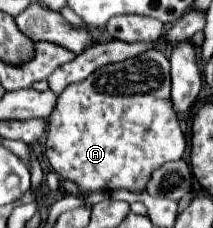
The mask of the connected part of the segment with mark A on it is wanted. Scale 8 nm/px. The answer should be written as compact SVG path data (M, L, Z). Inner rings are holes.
M155 49L151 53L143 53L139 57L121 63L99 67L87 79L71 83L59 95L59 105L55 107L55 113L51 115L51 121L47 125L45 155L55 173L65 181L73 181L81 193L115 191L115 189L127 189L133 193L145 191L151 173L167 161L181 159L185 151L185 137L171 109L169 91L171 91L169 61L161 51ZM131 65L133 65L133 79L119 77L121 73L131 71Z

